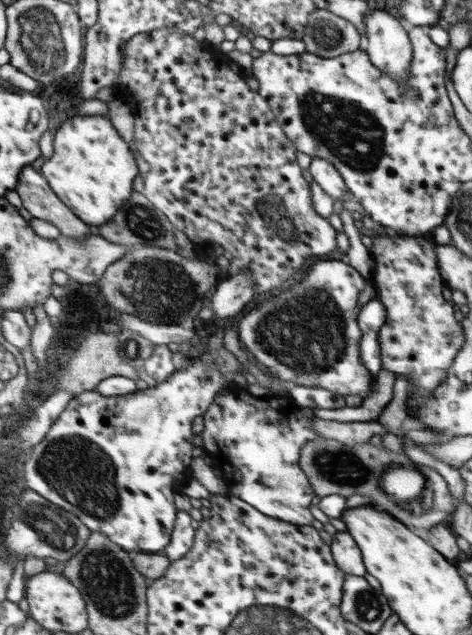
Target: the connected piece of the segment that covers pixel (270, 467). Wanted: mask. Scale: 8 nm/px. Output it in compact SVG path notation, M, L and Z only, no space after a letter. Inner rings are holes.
M231 384L226 393L216 396L204 413L204 430L200 433L204 451L211 457L213 467L222 471L222 479L228 485L228 494L238 496L264 515L281 519L286 523L299 526L312 525L314 517L310 513L310 505L314 499L314 490L306 475L299 466L300 450L307 441L319 436L312 429L312 417L302 413L290 395L272 395L266 398L256 397L248 390Z

